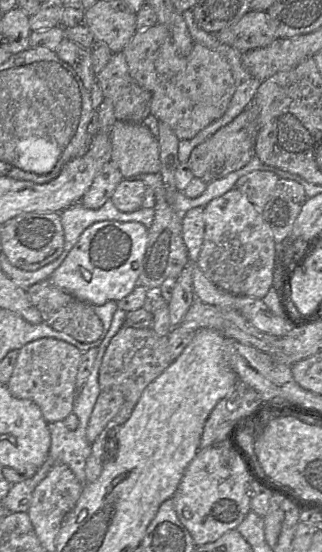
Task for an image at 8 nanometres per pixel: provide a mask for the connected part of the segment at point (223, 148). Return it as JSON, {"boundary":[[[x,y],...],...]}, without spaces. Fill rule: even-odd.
{"boundary":[[[252,99],[251,103],[230,123],[196,146],[187,161],[193,176],[205,183],[210,183],[244,167],[255,155],[258,115],[259,108]]]}

